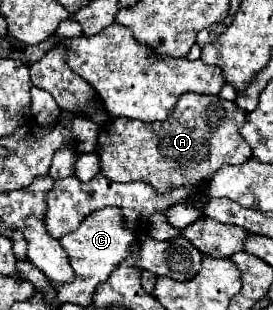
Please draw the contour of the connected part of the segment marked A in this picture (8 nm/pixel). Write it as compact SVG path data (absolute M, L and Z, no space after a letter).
M199 93L181 95L177 109L173 109L173 117L163 123L129 121L123 117L109 119L97 137L95 153L99 155L99 173L119 183L147 181L157 193L181 185L205 189L207 181L221 165L245 163L251 157L251 147L241 137L241 121L237 119L243 121L245 115L237 109L235 101Z

